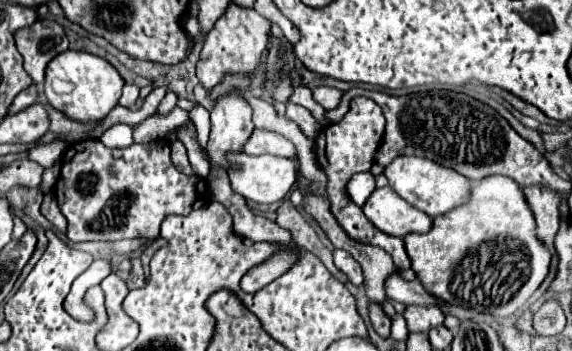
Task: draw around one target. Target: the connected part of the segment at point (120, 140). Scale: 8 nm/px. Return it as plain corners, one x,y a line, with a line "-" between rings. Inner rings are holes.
118,124
118,126
112,126
110,130
106,130
100,138
108,148
126,148
134,142
132,138
132,126
126,126
126,124

